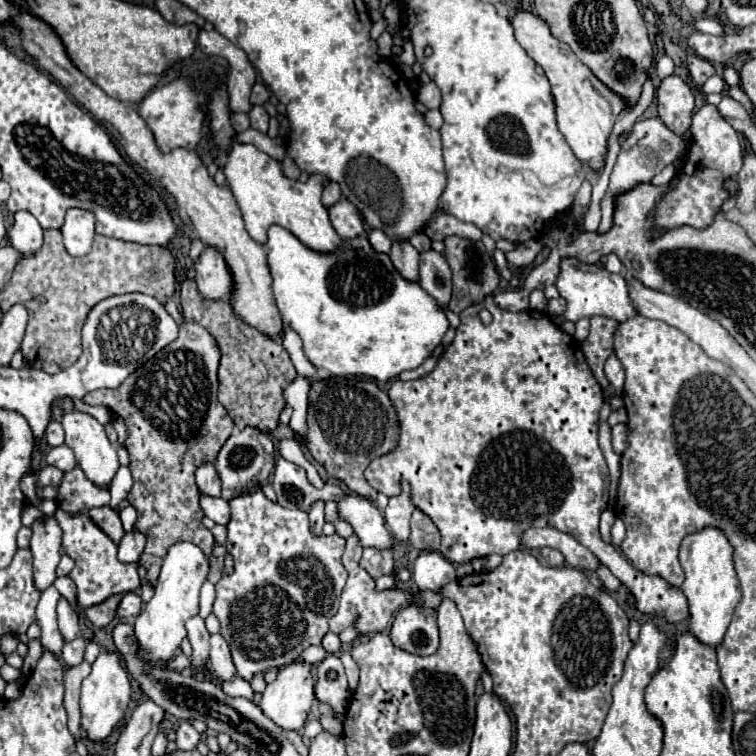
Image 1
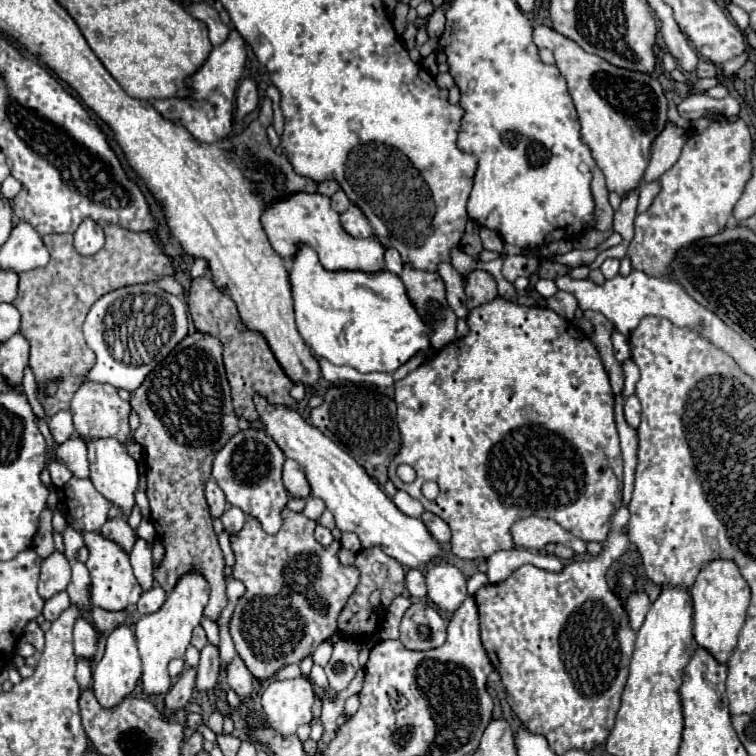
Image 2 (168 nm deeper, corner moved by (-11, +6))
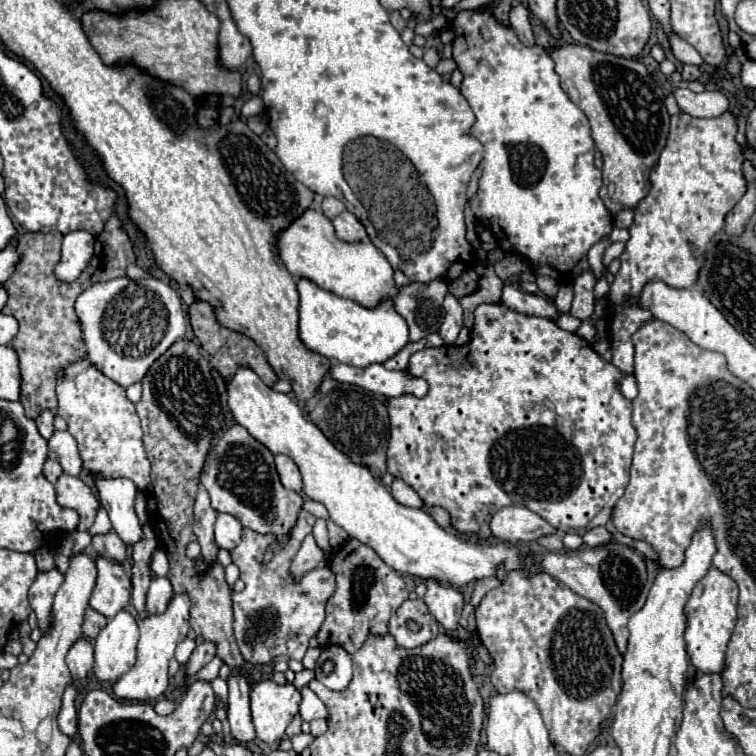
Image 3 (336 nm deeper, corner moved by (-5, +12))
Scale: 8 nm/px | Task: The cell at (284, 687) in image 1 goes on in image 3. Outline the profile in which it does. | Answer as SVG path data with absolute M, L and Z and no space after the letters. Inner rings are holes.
M274 680L258 682L250 692L250 710L256 736L274 744L284 736L286 726L298 714L300 692L292 686L278 686Z

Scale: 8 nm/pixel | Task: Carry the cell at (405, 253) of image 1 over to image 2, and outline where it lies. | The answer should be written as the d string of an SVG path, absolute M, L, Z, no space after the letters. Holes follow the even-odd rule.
M410 264L402 270L402 282L418 314L434 328L432 348L442 350L456 338L456 314L446 302L444 282L436 272L424 272Z

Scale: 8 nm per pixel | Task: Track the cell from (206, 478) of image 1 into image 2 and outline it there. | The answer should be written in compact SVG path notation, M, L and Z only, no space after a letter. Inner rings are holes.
M210 478L206 482L206 500L208 500L208 506L210 506L210 514L214 518L218 518L226 508L226 498L224 498L224 492L220 490L220 486L216 484L214 478Z

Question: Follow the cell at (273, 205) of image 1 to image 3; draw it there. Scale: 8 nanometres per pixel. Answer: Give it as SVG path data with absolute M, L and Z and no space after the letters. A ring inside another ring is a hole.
M310 210L306 216L302 216L302 220L294 220L294 224L282 232L278 250L282 262L296 280L306 278L322 290L328 290L340 298L354 300L364 308L376 308L382 300L392 300L398 296L394 268L388 264L382 252L372 242L342 244L342 240L334 236L332 222L326 220L326 216L322 216L318 210Z

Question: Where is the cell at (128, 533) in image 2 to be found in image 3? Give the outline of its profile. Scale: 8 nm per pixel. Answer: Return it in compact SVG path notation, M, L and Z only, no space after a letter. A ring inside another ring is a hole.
M112 530L108 534L100 534L100 536L94 536L92 538L92 548L94 548L94 554L100 556L100 558L108 558L108 560L114 560L114 562L120 562L124 564L126 560L126 544L122 544L122 540L118 538L118 534Z

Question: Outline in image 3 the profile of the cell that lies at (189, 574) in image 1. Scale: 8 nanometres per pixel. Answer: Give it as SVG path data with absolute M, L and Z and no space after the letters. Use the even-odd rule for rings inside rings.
M176 594L170 602L170 608L162 616L148 616L146 620L138 620L140 626L140 640L136 650L136 664L130 672L122 674L112 684L112 694L118 700L134 700L134 702L152 702L162 696L168 688L168 662L174 658L176 646L186 638L190 624L188 624L188 610L190 598L186 594Z

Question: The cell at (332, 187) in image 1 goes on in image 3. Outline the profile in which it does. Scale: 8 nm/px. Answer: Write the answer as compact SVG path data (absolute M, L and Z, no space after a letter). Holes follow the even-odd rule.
M324 198L324 202L322 202L322 214L324 216L328 216L330 220L332 218L336 218L338 214L342 214L346 208L344 208L344 204L338 200L338 198Z

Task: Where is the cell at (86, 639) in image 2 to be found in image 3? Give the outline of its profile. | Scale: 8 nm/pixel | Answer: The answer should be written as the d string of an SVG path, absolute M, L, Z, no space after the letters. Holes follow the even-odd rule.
M84 636L74 644L74 648L70 648L66 656L66 664L72 674L72 684L76 686L78 692L84 692L92 664L94 664L94 648Z

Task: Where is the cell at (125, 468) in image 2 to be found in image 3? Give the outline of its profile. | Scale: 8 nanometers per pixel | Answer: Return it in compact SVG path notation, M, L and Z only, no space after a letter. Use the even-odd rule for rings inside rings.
M94 476L94 482L100 490L100 502L110 516L114 532L122 538L126 546L134 546L142 538L142 524L134 508L134 482L126 478L106 480L100 476Z

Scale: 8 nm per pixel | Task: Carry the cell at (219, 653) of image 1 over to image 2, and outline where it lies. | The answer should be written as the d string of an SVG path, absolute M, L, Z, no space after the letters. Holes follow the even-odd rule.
M234 656L232 662L226 668L226 676L228 676L228 686L240 694L240 696L250 696L254 690L254 678L252 674L248 674L248 668L244 666L240 656Z

